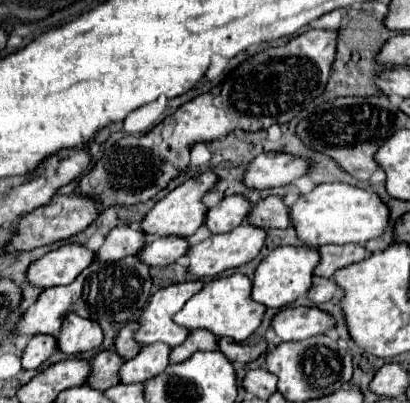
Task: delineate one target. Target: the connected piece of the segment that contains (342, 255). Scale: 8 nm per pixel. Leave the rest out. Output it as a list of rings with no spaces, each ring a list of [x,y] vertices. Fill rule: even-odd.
[[[327,244],[319,246],[319,252],[321,252],[321,264],[315,268],[315,274],[323,278],[331,278],[337,268],[361,262],[369,256],[367,248],[360,244]]]

